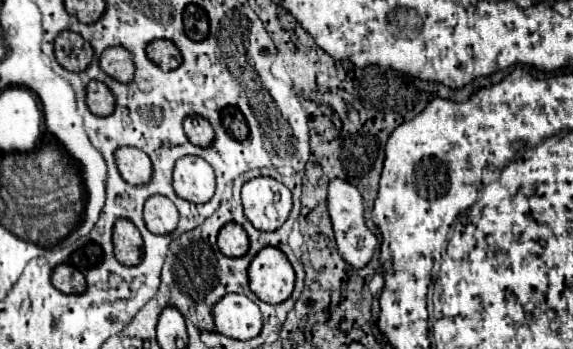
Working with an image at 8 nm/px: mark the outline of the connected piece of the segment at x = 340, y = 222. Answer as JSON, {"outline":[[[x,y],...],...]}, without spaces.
{"outline":[[[333,179],[329,183],[329,193],[327,193],[327,209],[333,221],[333,229],[335,229],[335,239],[337,239],[337,247],[339,247],[339,255],[355,269],[365,267],[375,251],[377,245],[377,237],[365,227],[365,219],[363,219],[363,197],[359,193],[359,189],[343,179]]]}

